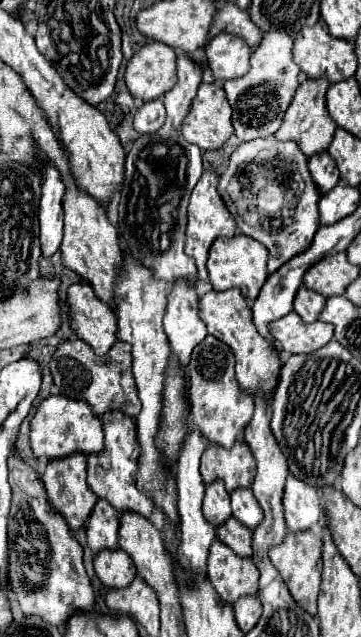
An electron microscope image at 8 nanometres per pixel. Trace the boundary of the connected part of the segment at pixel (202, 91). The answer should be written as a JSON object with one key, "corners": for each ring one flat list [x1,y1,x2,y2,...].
{"corners":[[201,84,191,104,187,120,183,120,183,138,201,150,217,150,233,134,231,106,227,94,217,84]]}

